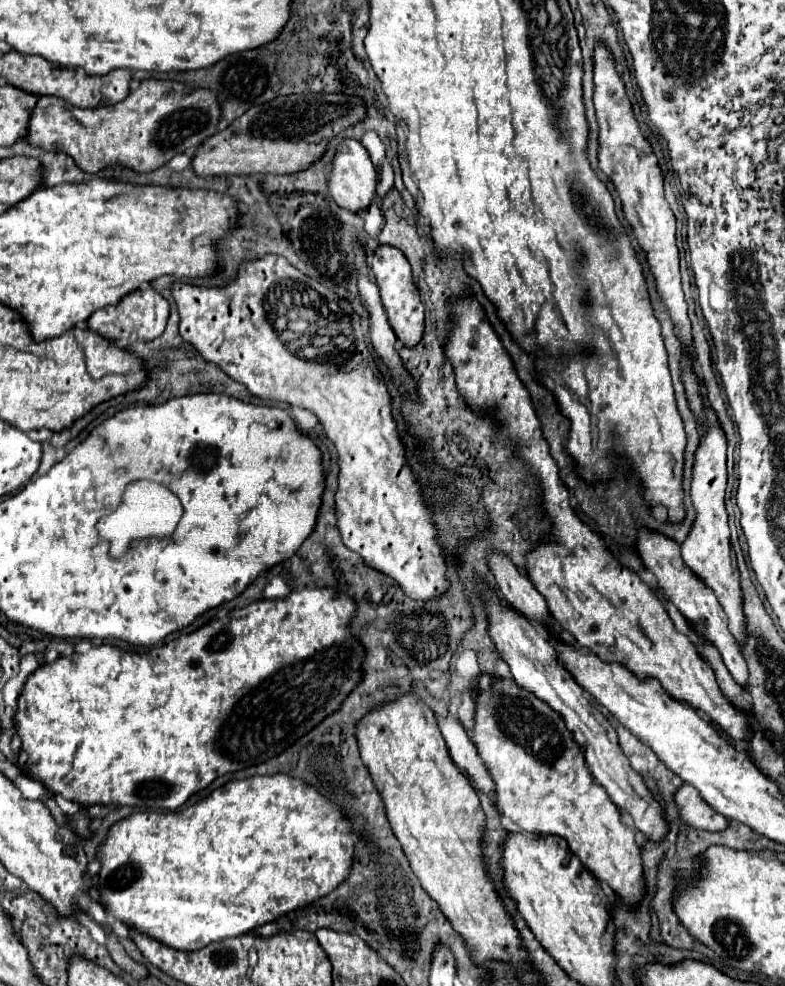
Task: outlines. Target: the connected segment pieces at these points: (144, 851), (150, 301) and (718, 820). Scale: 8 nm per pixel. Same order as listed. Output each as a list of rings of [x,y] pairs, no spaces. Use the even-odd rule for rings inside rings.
[[[286,773],[264,775],[264,777],[254,775],[248,779],[230,781],[222,787],[218,787],[204,801],[200,801],[188,809],[182,809],[176,813],[134,813],[134,815],[122,819],[120,823],[116,823],[110,829],[104,845],[98,849],[98,859],[100,859],[102,867],[100,867],[98,877],[94,879],[94,891],[98,895],[102,895],[102,899],[106,899],[106,903],[108,903],[106,911],[112,913],[122,923],[132,923],[142,933],[148,933],[150,937],[158,939],[160,943],[164,943],[172,949],[198,951],[212,941],[250,933],[256,927],[262,927],[270,921],[276,921],[278,917],[282,917],[298,907],[304,907],[316,899],[322,899],[324,895],[334,891],[350,875],[350,869],[352,869],[352,861],[354,861],[352,835],[354,835],[352,827],[344,819],[342,809],[336,803],[332,803],[328,797],[320,795],[314,787],[306,785],[304,779],[296,779],[296,777],[290,777]]]
[[[144,287],[144,291],[136,289],[136,291],[128,293],[124,299],[120,299],[120,303],[104,307],[98,313],[94,313],[88,319],[88,327],[116,343],[128,343],[130,337],[134,337],[134,335],[138,335],[138,339],[142,339],[142,341],[150,341],[150,339],[156,339],[158,335],[162,335],[168,315],[170,315],[168,301],[152,287]]]
[[[684,785],[676,793],[676,803],[680,807],[682,819],[694,827],[694,829],[704,829],[704,831],[724,831],[728,827],[728,819],[720,813],[716,813],[700,793],[692,785]]]

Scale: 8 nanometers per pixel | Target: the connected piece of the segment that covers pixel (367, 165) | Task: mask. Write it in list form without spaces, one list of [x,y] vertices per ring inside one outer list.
[[[344,139],[338,147],[338,153],[332,163],[332,175],[328,179],[328,189],[330,189],[332,199],[342,209],[348,209],[352,213],[360,213],[372,205],[372,201],[376,197],[376,185],[378,185],[378,173],[376,173],[376,167],[370,161],[370,155],[364,149],[364,145],[360,145],[354,139]]]

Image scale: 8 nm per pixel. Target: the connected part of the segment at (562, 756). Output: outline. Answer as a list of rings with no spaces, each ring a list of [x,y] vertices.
[[[502,679],[486,691],[476,691],[476,699],[478,707],[474,713],[472,739],[496,785],[496,809],[528,833],[564,839],[580,863],[598,881],[608,883],[624,907],[638,907],[646,895],[646,879],[642,873],[642,857],[636,835],[622,823],[620,811],[608,793],[592,781],[592,775],[584,763],[584,751],[580,751],[580,747],[572,741],[572,735],[568,733],[560,715],[532,693],[520,689],[514,679]]]

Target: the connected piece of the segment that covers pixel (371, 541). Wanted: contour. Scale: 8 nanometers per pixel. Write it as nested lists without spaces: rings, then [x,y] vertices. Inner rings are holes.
[[[264,255],[262,259],[258,261],[250,261],[246,269],[240,269],[238,273],[238,279],[234,283],[230,283],[228,287],[196,287],[196,285],[182,285],[182,283],[174,283],[172,285],[172,295],[176,299],[176,305],[178,305],[178,311],[180,311],[180,335],[192,343],[200,355],[216,365],[220,365],[222,371],[226,371],[234,381],[246,385],[246,389],[254,395],[254,397],[260,397],[260,399],[270,399],[270,401],[280,401],[280,403],[288,403],[288,405],[298,405],[302,409],[308,409],[312,413],[316,413],[316,417],[320,419],[326,435],[332,439],[332,443],[336,445],[338,449],[338,463],[340,463],[340,473],[338,473],[338,493],[336,493],[336,515],[338,515],[338,529],[342,533],[342,543],[358,553],[362,557],[362,561],[374,569],[374,571],[380,571],[382,575],[394,579],[400,589],[404,591],[406,597],[414,599],[414,601],[422,601],[422,603],[428,603],[432,599],[438,599],[442,595],[448,593],[450,589],[450,581],[448,581],[448,575],[446,575],[446,549],[436,533],[436,527],[434,527],[434,521],[432,521],[432,513],[430,513],[430,507],[424,503],[424,483],[420,483],[412,469],[410,469],[410,463],[408,463],[408,457],[406,457],[406,451],[404,451],[404,445],[398,437],[398,431],[396,431],[396,421],[392,417],[392,395],[388,393],[386,387],[380,387],[380,381],[374,373],[374,367],[368,365],[366,357],[362,357],[358,353],[358,347],[362,345],[362,333],[358,335],[358,343],[356,343],[356,329],[352,325],[352,315],[342,311],[336,295],[332,289],[324,287],[322,283],[318,283],[316,279],[304,275],[300,269],[292,267],[284,257],[278,257],[278,255]]]

